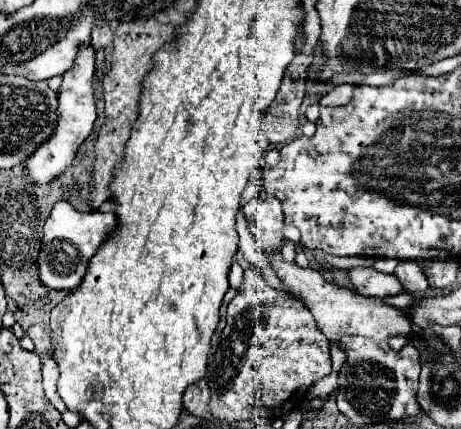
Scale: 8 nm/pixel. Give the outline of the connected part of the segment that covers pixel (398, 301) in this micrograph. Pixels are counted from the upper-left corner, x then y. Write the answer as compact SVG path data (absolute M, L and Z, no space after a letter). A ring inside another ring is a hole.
M407 293L384 297L383 300L386 303L402 310L407 310L414 306L414 303L416 303L416 298Z

